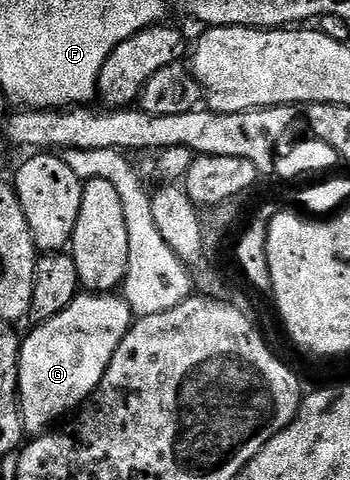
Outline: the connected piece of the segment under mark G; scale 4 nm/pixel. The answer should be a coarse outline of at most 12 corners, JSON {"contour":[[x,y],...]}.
{"contour":[[79,294],[25,333],[27,437],[85,405],[131,323],[121,295]]}

